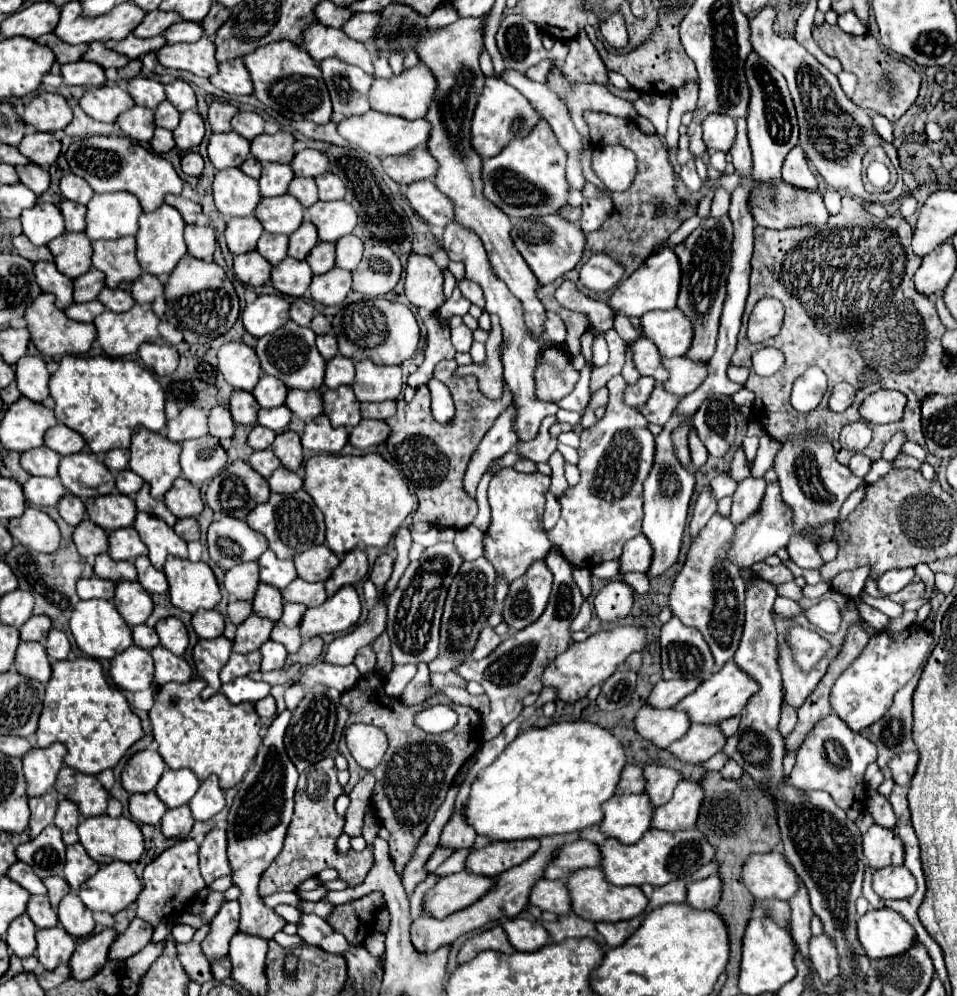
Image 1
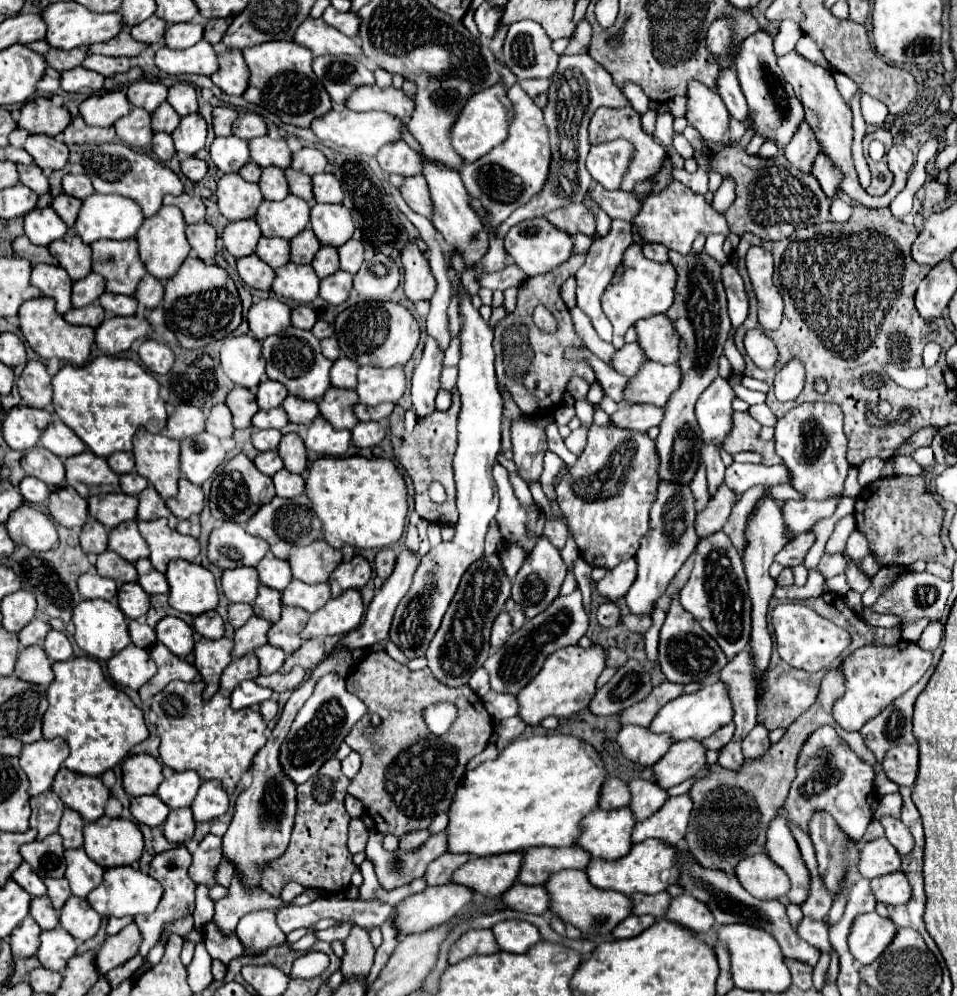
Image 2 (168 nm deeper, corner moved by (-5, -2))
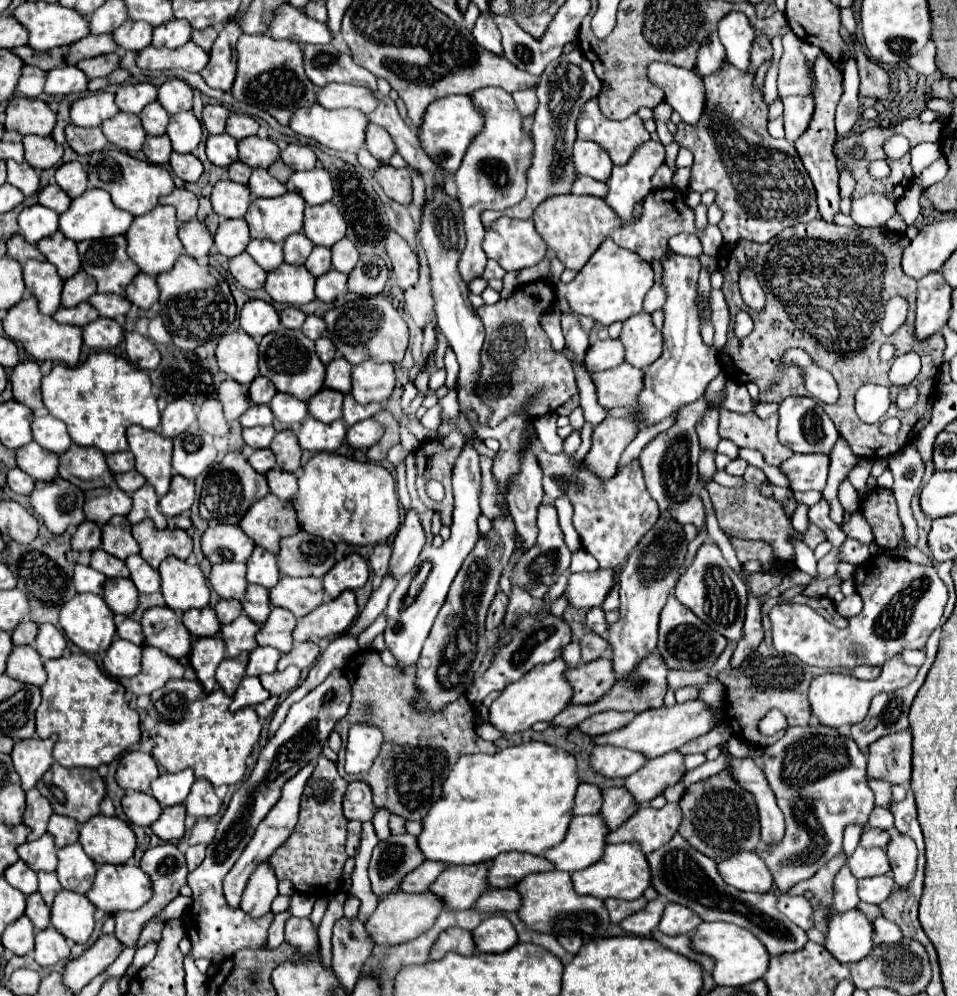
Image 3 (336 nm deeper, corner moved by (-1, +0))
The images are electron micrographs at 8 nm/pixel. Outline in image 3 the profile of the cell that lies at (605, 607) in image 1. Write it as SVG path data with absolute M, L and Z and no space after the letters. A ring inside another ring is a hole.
M590 608L586 614L586 624L596 632L596 634L604 634L608 624L606 624L606 616L602 612L602 608Z

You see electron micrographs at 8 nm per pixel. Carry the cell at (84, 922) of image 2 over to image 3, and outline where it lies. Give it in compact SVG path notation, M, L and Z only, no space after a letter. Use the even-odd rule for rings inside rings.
M58 892L52 904L52 926L76 944L84 944L94 930L94 906L84 894Z

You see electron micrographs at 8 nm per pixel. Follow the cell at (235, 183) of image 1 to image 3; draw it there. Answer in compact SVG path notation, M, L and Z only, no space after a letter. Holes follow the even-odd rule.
M218 180L214 184L212 206L218 216L244 218L250 202L252 202L252 192L248 186L232 180Z

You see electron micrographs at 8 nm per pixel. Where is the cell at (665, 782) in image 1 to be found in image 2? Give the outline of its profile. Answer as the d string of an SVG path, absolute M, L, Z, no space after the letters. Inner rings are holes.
M632 780L628 784L628 788L630 788L630 796L632 796L628 808L632 810L636 822L650 818L668 800L666 790L660 790L650 780Z

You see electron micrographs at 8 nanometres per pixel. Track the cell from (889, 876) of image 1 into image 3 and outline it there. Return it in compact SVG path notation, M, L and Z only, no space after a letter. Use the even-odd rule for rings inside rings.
M888 874L858 880L858 896L866 904L884 902L892 894L892 890L894 890L894 880Z

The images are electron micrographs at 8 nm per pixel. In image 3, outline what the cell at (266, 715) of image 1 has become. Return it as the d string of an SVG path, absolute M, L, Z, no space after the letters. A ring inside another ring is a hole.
M270 696L266 702L258 704L258 706L256 706L256 712L258 712L258 716L260 716L260 718L268 718L268 716L274 712L274 708L276 708L276 702L278 702L278 696Z

